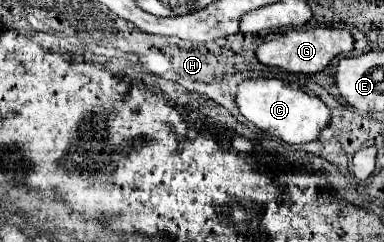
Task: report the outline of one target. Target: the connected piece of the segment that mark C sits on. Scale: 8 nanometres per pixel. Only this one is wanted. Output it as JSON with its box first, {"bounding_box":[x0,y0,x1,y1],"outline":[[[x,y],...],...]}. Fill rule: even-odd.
{"bounding_box":[237,78,331,145],"outline":[[[278,78],[245,79],[239,85],[237,107],[247,121],[257,125],[265,133],[283,139],[289,145],[315,141],[331,121],[331,111],[319,97],[301,89],[291,89],[289,83]]]}

